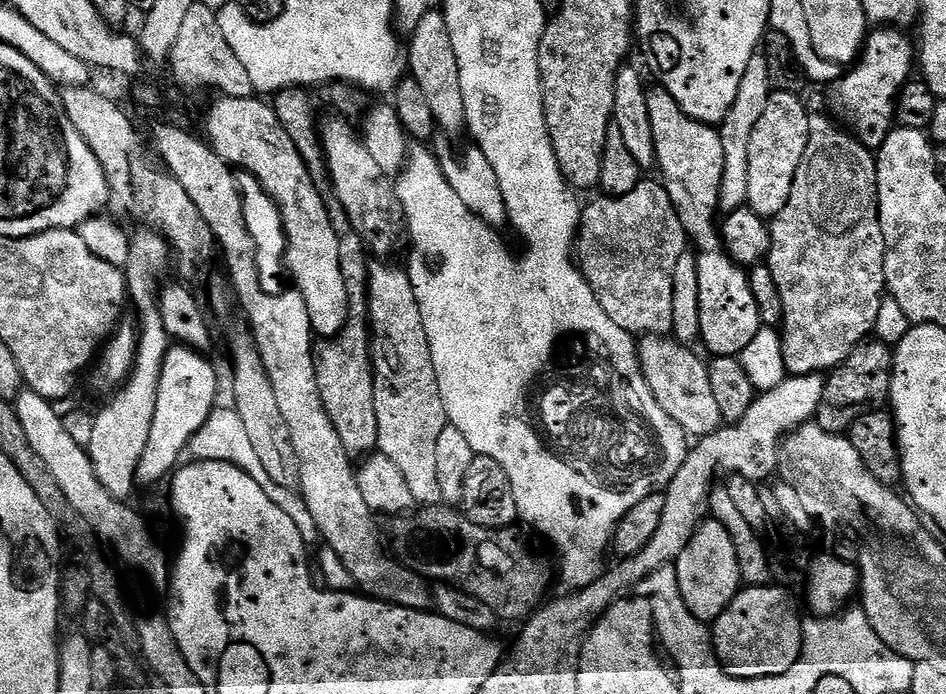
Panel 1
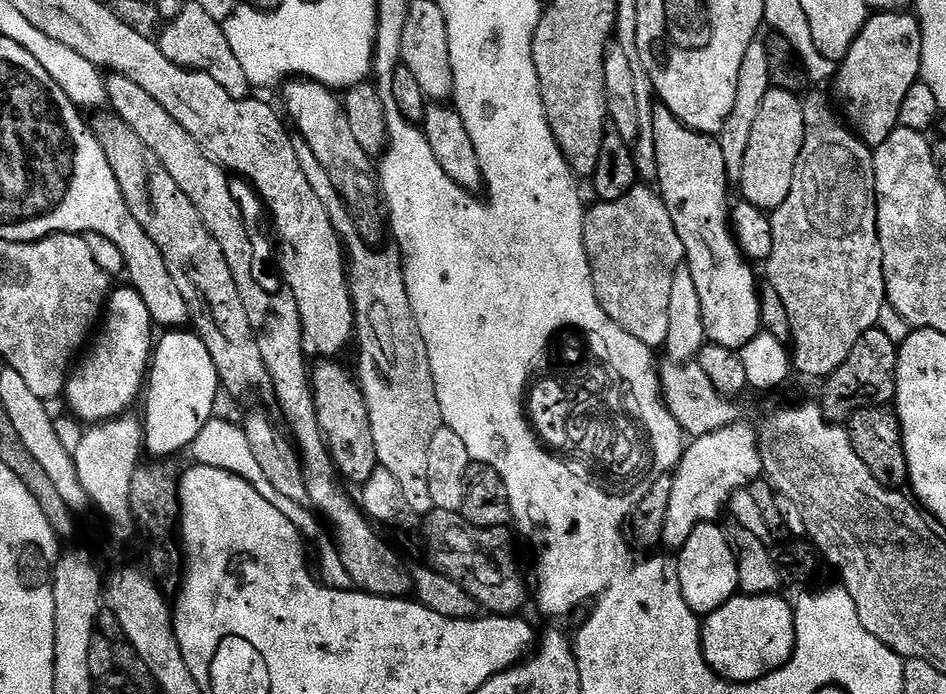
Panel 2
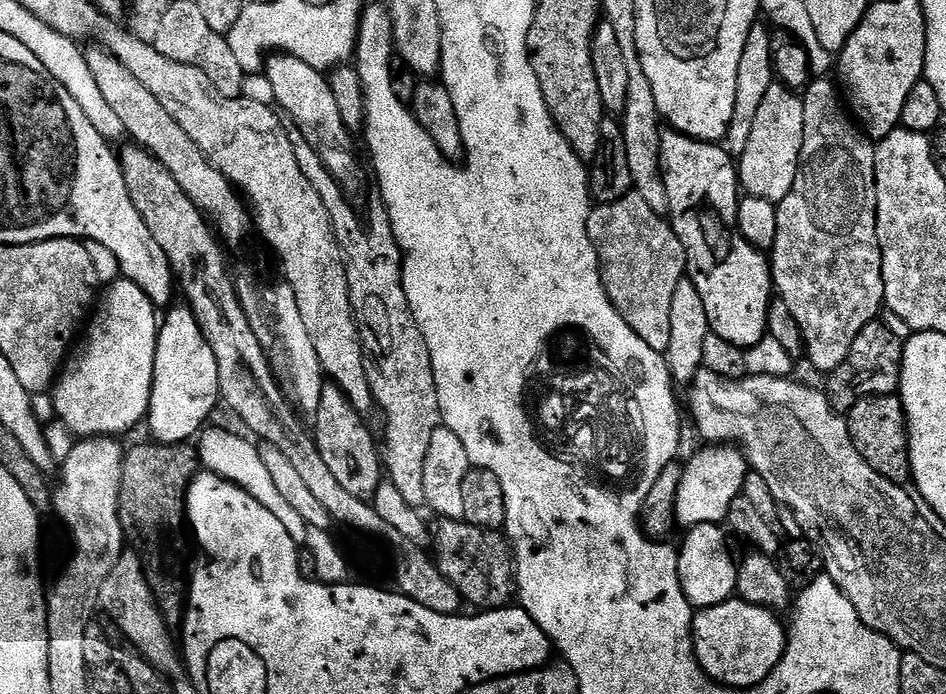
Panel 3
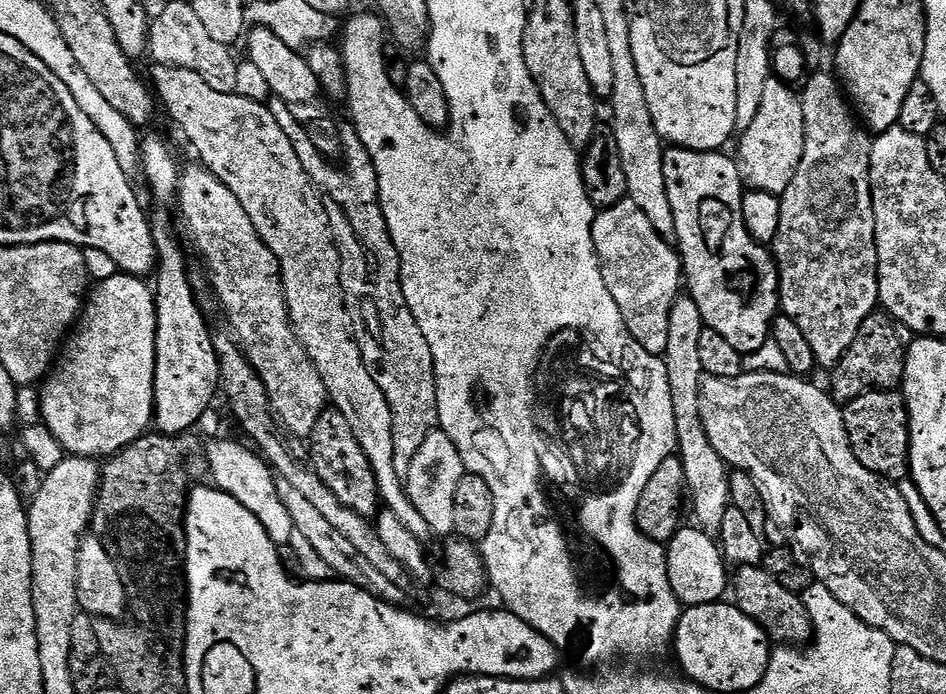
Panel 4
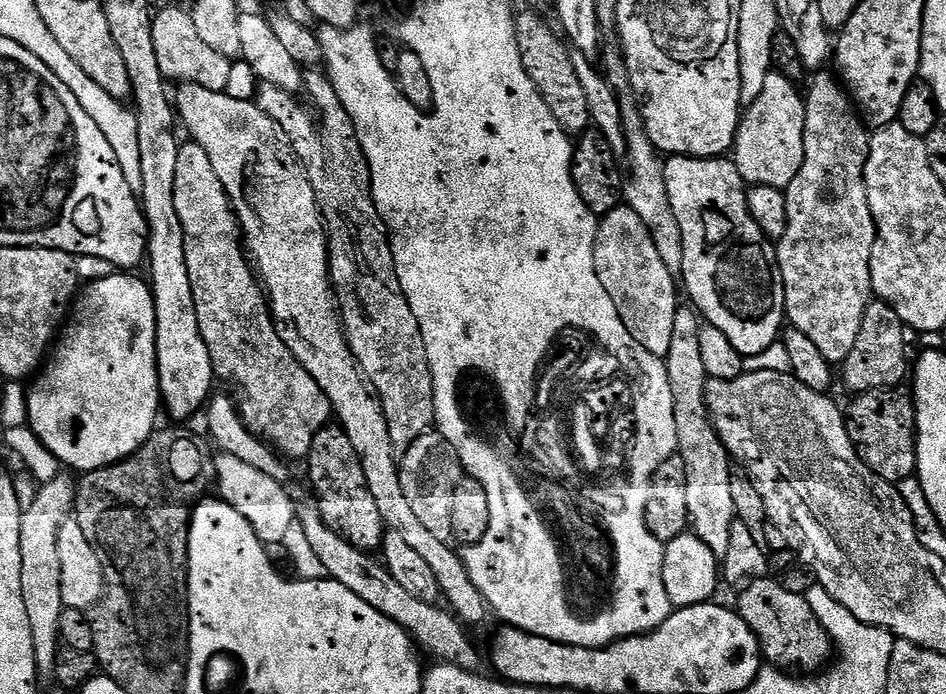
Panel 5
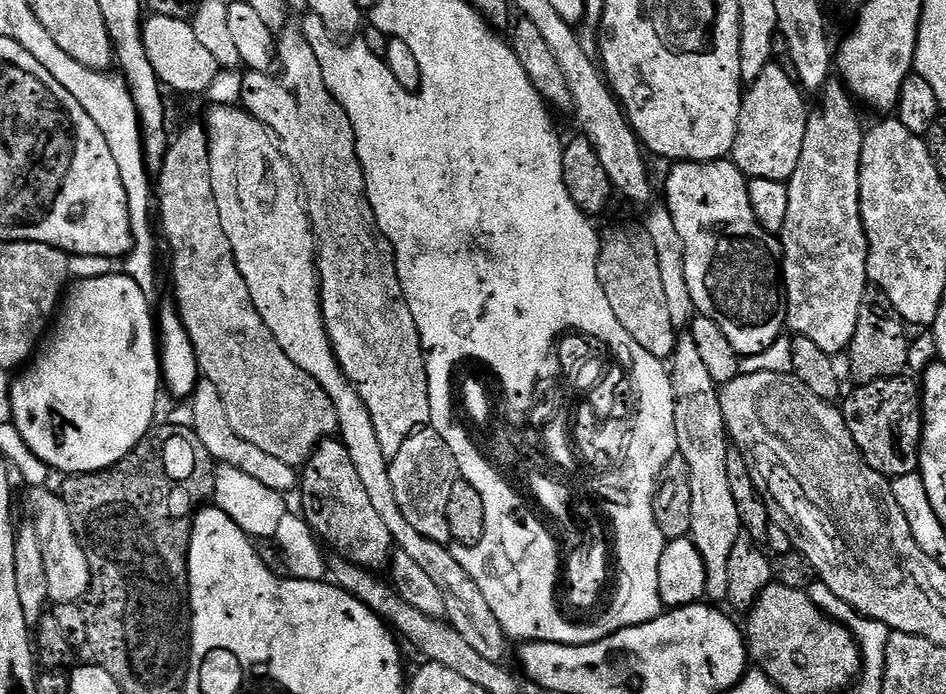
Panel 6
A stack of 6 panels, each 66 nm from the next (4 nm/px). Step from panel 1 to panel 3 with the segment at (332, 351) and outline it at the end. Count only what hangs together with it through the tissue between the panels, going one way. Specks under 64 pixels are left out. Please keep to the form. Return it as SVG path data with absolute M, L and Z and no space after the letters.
M326 386L320 395L318 410L314 413L316 432L314 439L327 469L334 474L335 481L355 498L371 501L382 483L382 452L378 442L364 425L365 417L335 386Z

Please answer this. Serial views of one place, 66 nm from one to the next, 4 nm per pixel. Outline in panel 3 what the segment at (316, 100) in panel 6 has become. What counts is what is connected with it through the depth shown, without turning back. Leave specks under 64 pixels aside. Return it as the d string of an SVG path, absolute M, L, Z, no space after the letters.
M291 122L285 123L284 129L286 138L290 138L290 146L294 146L294 158L298 158L298 166L302 174L306 174L306 182L318 190L318 198L322 198L330 214L334 234L344 251L352 313L356 315L360 340L364 343L366 374L375 407L384 411L382 464L387 479L398 486L402 498L406 498L410 506L423 509L426 489L422 483L422 469L426 466L430 438L434 438L434 430L441 427L442 417L430 350L406 302L402 253L394 238L392 223L383 207L376 206L368 216L367 232L359 214L352 209L353 201L332 177L330 170L326 170L322 158L314 154L310 142L302 138L302 130Z

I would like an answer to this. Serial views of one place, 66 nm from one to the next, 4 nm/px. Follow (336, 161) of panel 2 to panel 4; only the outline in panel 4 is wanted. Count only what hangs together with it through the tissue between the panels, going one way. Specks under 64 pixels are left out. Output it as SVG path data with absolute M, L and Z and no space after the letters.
M253 27L247 33L247 40L247 59L262 70L271 95L277 100L286 102L290 114L294 114L294 118L306 130L310 142L314 142L316 149L325 158L332 158L335 152L337 155L341 151L338 124L337 121L332 121L332 112L328 109L330 107L329 101L320 91L320 83L318 78L314 78L314 70L310 70L307 55L286 46L286 42L282 42L282 38L278 38L278 34L274 34L268 28Z

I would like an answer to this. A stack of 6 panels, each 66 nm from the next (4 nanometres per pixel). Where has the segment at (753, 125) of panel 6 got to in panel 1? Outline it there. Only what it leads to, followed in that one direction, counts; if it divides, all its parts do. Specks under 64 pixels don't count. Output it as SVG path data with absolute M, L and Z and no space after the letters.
M773 91L766 102L766 110L754 135L750 138L750 190L747 207L763 218L776 216L786 206L790 190L794 186L794 174L806 154L806 142L810 138L810 112L804 109L796 92Z

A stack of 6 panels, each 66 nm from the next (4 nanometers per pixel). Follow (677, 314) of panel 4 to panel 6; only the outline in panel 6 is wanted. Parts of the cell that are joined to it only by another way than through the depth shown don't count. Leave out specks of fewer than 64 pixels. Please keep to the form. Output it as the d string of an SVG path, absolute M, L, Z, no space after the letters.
M677 335L676 349L670 361L670 375L676 399L676 447L679 456L686 458L686 466L690 466L690 539L698 554L702 554L702 562L706 566L707 599L724 602L727 601L730 590L730 554L742 535L742 529L738 505L734 502L733 491L730 490L730 474L726 474L730 441L728 427L722 418L720 388L706 371L706 365L702 362L692 335Z

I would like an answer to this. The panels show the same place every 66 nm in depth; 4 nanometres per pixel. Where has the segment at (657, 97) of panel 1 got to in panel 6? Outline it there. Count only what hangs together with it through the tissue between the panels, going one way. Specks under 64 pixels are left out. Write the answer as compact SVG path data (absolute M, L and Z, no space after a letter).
M731 159L707 160L704 164L691 162L676 162L671 165L668 172L668 181L664 184L664 196L666 206L674 218L674 227L682 238L682 246L686 246L686 282L690 286L690 298L694 298L694 306L699 315L718 322L722 334L730 338L730 346L741 357L762 354L774 346L776 340L781 339L786 332L786 297L782 283L782 244L773 233L767 232L764 227L754 218L754 210L750 206L750 194L748 193L748 180L736 169Z

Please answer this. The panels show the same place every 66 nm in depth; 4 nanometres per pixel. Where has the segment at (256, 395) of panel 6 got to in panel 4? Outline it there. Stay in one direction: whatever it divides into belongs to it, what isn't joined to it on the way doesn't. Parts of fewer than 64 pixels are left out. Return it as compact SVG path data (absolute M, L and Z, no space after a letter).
M193 162L181 171L176 202L204 259L212 292L232 327L228 327L231 335L264 383L276 420L293 437L311 437L314 422L329 403L328 391L292 331L273 251L262 242L238 198L204 165Z

